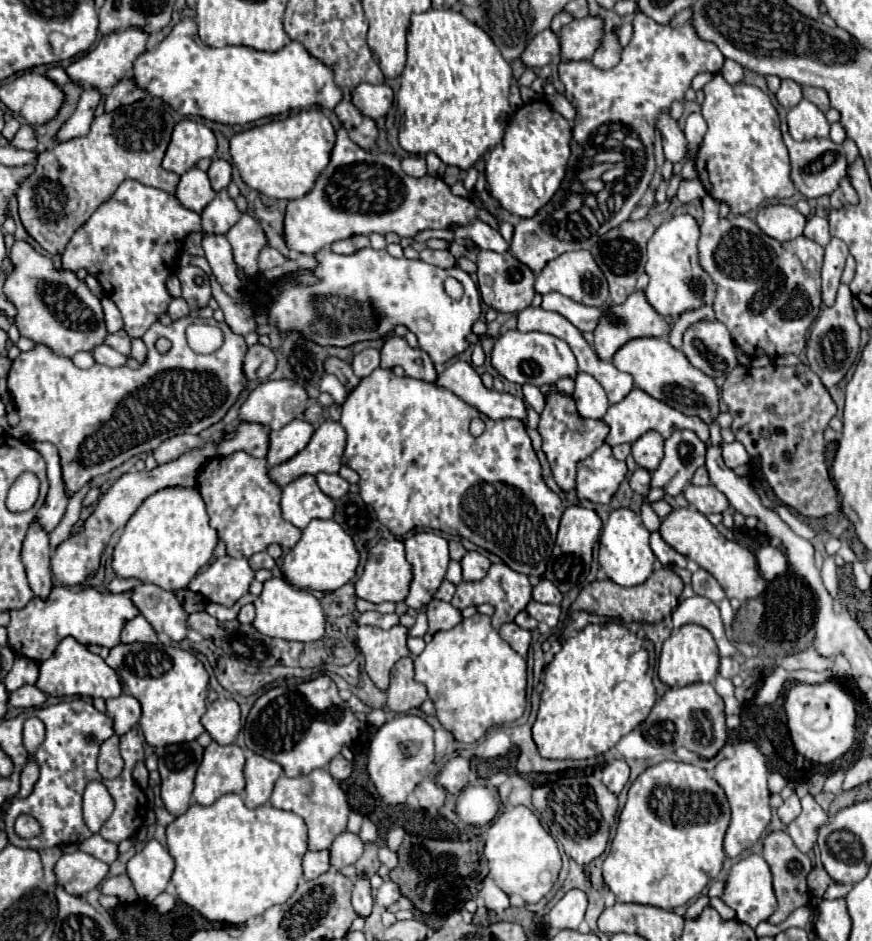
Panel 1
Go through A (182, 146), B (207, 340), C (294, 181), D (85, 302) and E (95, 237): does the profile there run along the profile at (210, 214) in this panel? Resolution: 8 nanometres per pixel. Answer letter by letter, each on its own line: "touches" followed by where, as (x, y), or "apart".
A: apart
B: apart
C: apart
D: apart
E: touches (201, 222)

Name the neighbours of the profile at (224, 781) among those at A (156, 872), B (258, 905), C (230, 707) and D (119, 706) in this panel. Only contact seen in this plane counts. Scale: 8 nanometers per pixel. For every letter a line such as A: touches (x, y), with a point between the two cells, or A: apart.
A: apart
B: touches (217, 799)
C: touches (223, 744)
D: apart

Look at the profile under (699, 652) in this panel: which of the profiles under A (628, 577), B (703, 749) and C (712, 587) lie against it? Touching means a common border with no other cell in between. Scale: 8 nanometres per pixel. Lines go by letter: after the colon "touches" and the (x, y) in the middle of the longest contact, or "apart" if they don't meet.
A: apart
B: touches (691, 683)
C: apart

